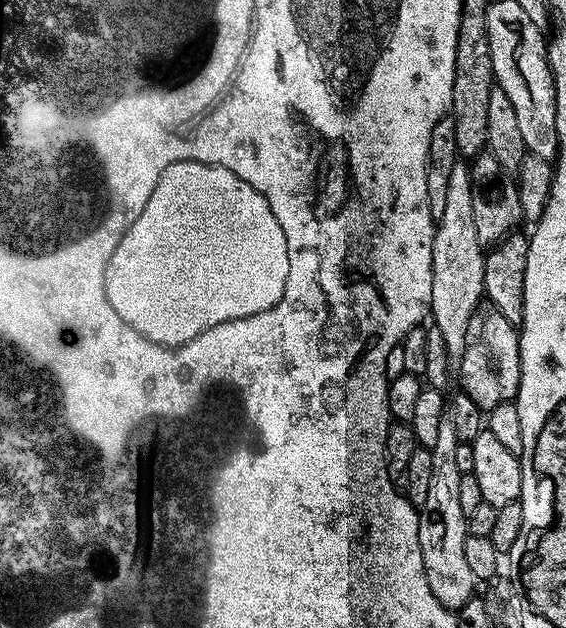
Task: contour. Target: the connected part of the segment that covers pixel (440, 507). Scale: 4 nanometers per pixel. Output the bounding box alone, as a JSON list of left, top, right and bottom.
[418,415,476,611]

